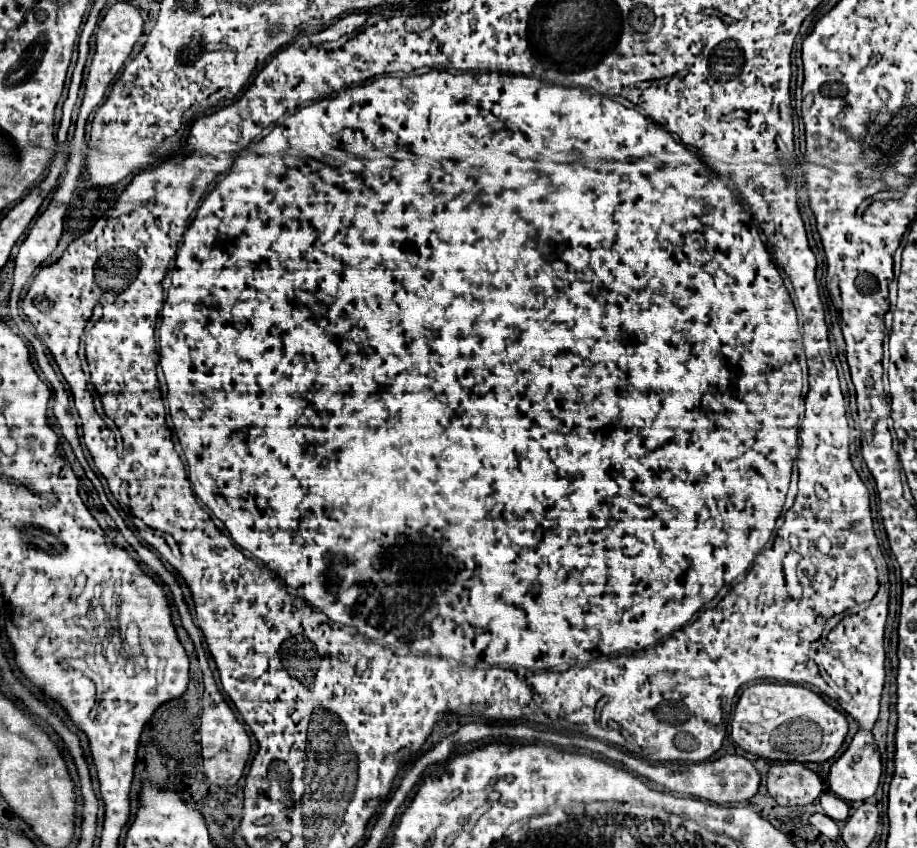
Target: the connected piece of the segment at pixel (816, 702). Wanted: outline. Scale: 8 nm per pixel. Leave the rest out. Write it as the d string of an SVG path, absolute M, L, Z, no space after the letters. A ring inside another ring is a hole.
M791 683L749 685L741 693L731 719L731 737L741 749L779 763L823 763L841 749L847 731L849 723L845 713L827 705L815 691Z

